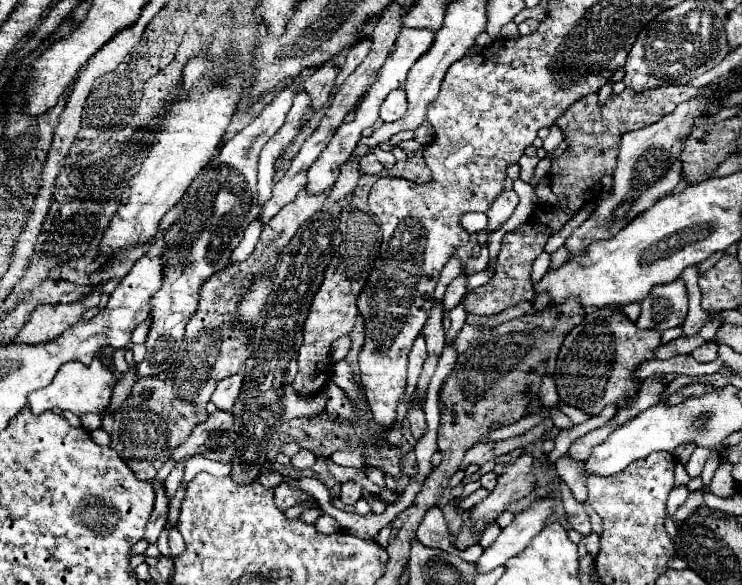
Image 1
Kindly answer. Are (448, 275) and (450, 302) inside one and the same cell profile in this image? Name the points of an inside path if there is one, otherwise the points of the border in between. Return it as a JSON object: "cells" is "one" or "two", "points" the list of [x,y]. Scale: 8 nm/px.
{"cells":"two","points":[[442,304],[448,286],[458,276],[461,275]]}

